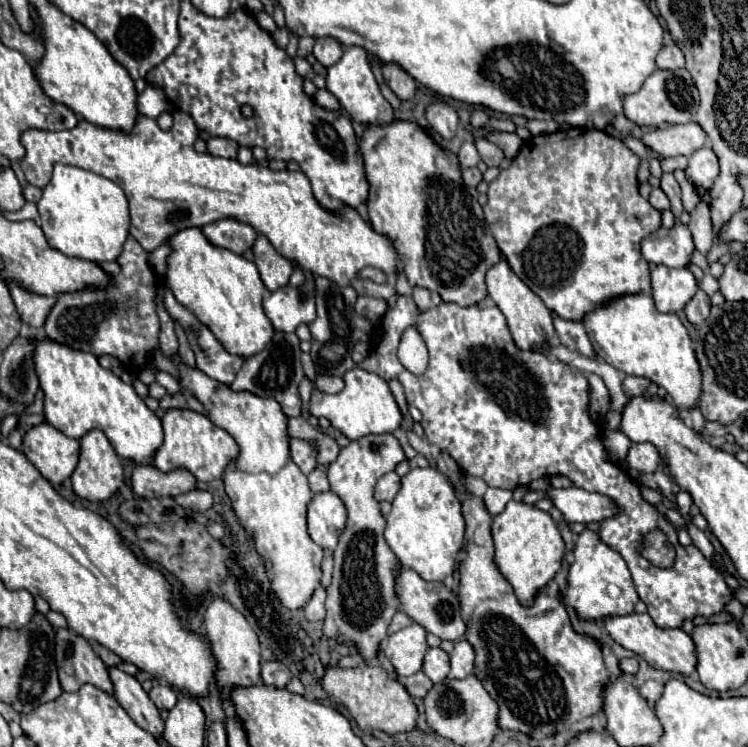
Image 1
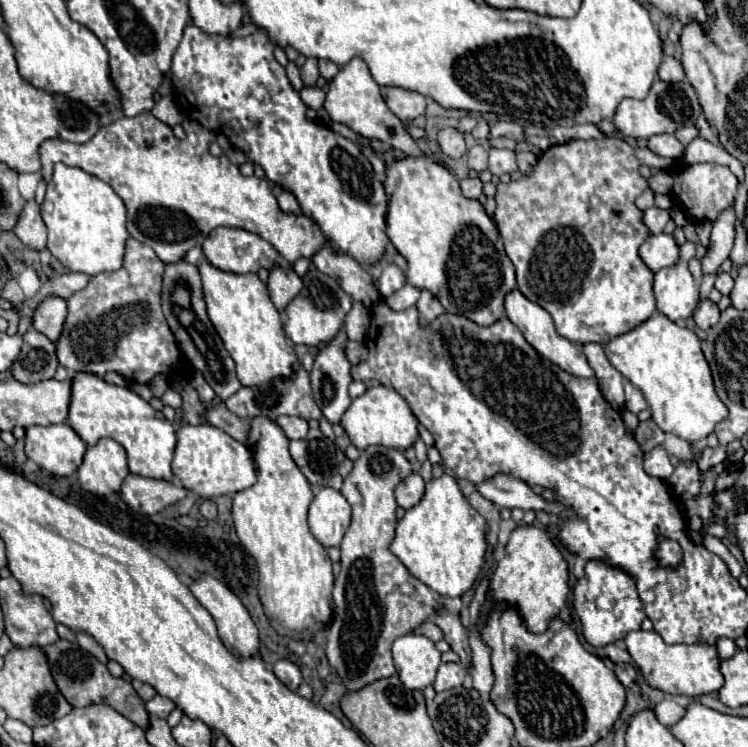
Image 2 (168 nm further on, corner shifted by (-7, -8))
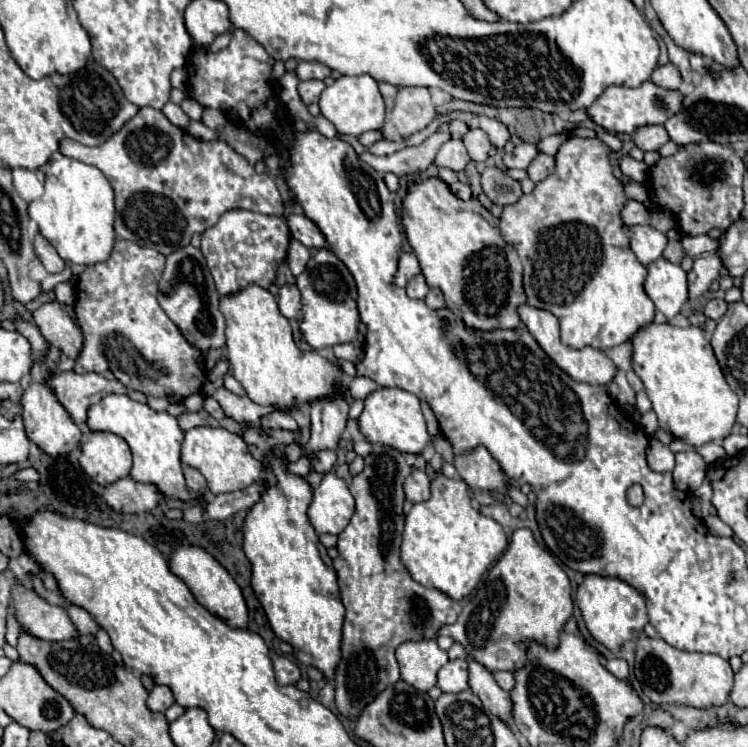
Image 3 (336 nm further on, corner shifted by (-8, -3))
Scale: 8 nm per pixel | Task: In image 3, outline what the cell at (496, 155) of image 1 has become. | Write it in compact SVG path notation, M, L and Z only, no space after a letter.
M521 144L521 146L515 146L511 152L505 152L503 154L503 166L505 168L527 168L529 162L537 156L537 148L535 144Z

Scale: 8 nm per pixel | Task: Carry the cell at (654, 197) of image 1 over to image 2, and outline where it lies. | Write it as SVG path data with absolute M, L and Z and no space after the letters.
M650 207L642 211L642 223L648 227L650 233L662 233L664 225L670 221L670 213L658 207Z

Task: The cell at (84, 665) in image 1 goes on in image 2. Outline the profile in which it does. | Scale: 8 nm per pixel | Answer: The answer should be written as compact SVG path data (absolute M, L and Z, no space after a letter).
M58 639L54 645L44 647L42 651L44 651L46 659L48 659L52 677L56 681L60 693L66 697L66 701L72 707L88 707L88 705L104 703L104 705L116 709L126 719L130 719L140 729L146 731L150 727L150 715L144 709L144 701L140 699L140 695L136 693L136 689L132 687L132 683L126 681L124 677L110 675L110 671L106 669L106 665L102 665L94 655L90 655L84 649L80 649L76 643L62 641L62 639Z

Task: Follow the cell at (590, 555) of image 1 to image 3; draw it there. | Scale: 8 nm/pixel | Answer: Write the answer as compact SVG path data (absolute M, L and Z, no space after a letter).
M587 574L575 592L575 602L581 608L583 620L591 636L611 652L617 652L623 646L623 642L639 638L647 622L643 596L619 578L601 578L597 574Z

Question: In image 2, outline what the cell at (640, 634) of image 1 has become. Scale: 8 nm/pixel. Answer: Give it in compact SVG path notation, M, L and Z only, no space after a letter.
M642 629L628 633L624 641L644 681L652 689L660 689L670 695L700 697L716 693L724 685L724 675L720 673L720 657L712 645L666 645L656 631Z

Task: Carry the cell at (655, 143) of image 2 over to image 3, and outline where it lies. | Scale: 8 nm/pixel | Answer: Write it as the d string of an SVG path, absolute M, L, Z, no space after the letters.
M641 126L635 130L633 140L641 150L659 150L669 142L669 134L665 134L665 126Z

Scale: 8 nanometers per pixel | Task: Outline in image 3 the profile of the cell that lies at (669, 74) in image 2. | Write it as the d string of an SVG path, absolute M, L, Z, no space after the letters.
M663 64L663 66L657 66L651 74L651 80L661 86L661 88L667 88L667 90L679 90L683 86L683 78L679 74L679 68L675 64Z

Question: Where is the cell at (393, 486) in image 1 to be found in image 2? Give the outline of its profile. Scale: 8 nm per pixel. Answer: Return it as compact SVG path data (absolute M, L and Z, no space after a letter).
M412 473L408 475L398 487L396 487L396 501L400 507L404 509L410 509L414 507L422 495L424 495L424 479L418 475L418 473Z

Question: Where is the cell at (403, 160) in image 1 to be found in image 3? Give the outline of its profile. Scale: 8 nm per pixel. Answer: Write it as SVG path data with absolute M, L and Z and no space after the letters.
M431 176L427 180L415 180L409 184L407 194L403 196L403 214L401 224L405 230L405 238L417 254L421 274L429 288L441 288L447 308L463 318L469 328L475 330L495 330L495 328L517 328L519 316L517 306L525 302L523 282L521 282L521 262L517 252L501 238L499 228L495 228L495 220L491 212L477 200L469 202L457 198L445 180L439 176Z

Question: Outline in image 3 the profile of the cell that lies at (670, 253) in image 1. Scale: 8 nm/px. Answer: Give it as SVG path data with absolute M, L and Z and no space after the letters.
M633 226L631 228L631 250L643 266L649 266L657 258L661 258L667 246L665 232L655 230L653 226Z

